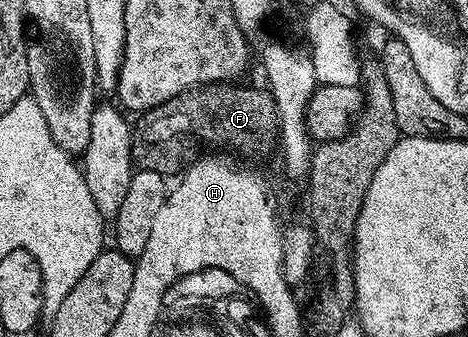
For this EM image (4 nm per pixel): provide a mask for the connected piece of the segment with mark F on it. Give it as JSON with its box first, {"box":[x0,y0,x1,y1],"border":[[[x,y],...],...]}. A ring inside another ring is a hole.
{"box":[131,82,277,171],"border":[[[211,82],[211,83],[201,83],[198,86],[194,86],[188,90],[184,90],[182,93],[179,93],[178,96],[172,97],[170,100],[166,102],[166,104],[160,104],[156,106],[154,109],[148,109],[146,111],[143,111],[142,113],[139,113],[137,115],[137,122],[133,123],[132,126],[132,140],[131,140],[131,154],[132,154],[132,161],[135,165],[141,166],[143,169],[150,169],[150,170],[159,170],[159,171],[165,171],[166,164],[168,162],[167,156],[160,152],[155,152],[154,146],[158,146],[160,144],[166,144],[176,138],[180,138],[186,134],[197,134],[197,136],[206,141],[210,142],[212,144],[222,144],[224,146],[234,146],[240,150],[260,150],[267,146],[270,138],[269,134],[272,133],[272,135],[275,133],[275,130],[277,129],[277,117],[275,115],[276,113],[276,102],[273,99],[273,96],[271,95],[270,91],[266,89],[265,87],[261,88],[254,88],[252,86],[236,86],[240,84],[233,84],[230,82]]]}

